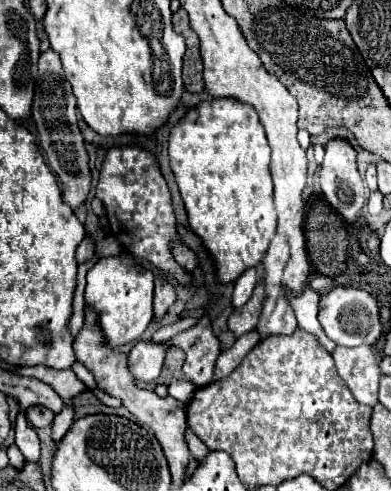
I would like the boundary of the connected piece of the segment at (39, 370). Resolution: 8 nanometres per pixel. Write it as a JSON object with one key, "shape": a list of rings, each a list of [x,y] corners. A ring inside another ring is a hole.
{"shape":[[[34,365],[34,367],[20,367],[20,369],[16,369],[16,373],[48,383],[64,401],[86,391],[86,385],[74,375],[72,369],[56,371],[56,369],[50,369],[44,365]]]}

